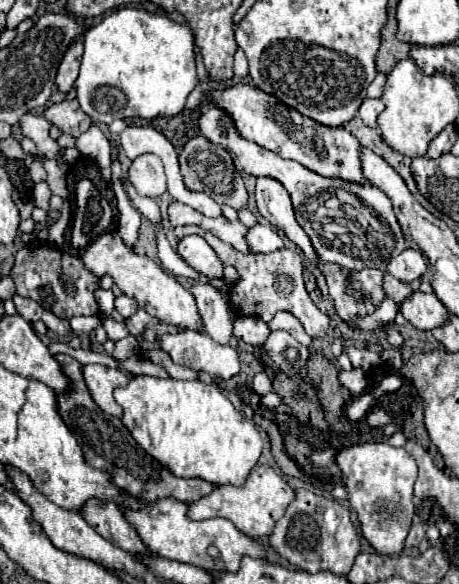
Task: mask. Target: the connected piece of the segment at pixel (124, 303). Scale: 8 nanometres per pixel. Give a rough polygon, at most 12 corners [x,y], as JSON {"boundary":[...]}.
{"boundary":[[129,295],[115,297],[115,309],[127,319],[137,311]]}

